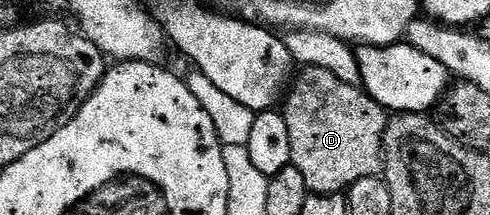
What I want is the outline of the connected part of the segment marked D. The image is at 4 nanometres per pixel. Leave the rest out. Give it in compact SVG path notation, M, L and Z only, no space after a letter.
M305 66L300 71L284 97L283 115L291 134L291 167L303 174L310 193L335 196L359 182L359 178L381 176L385 128L390 122L386 109L369 97L364 88L348 85L331 70Z

